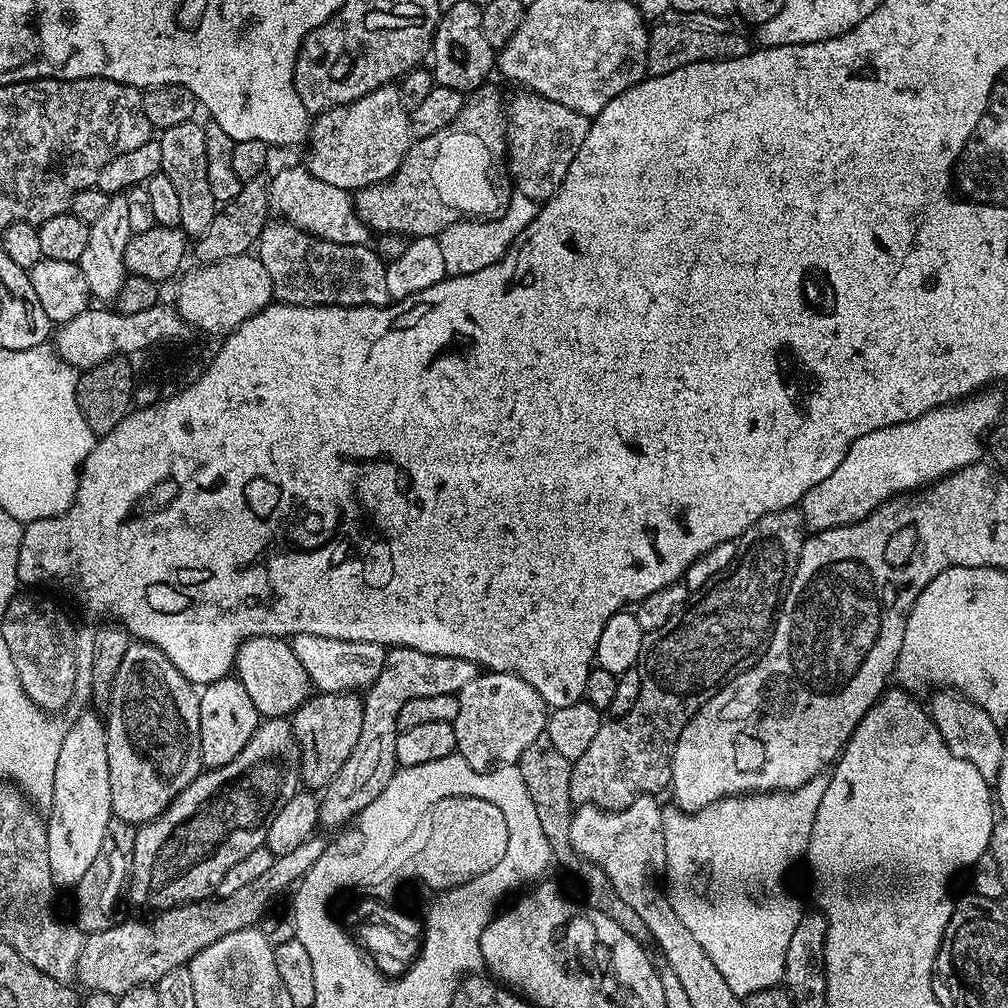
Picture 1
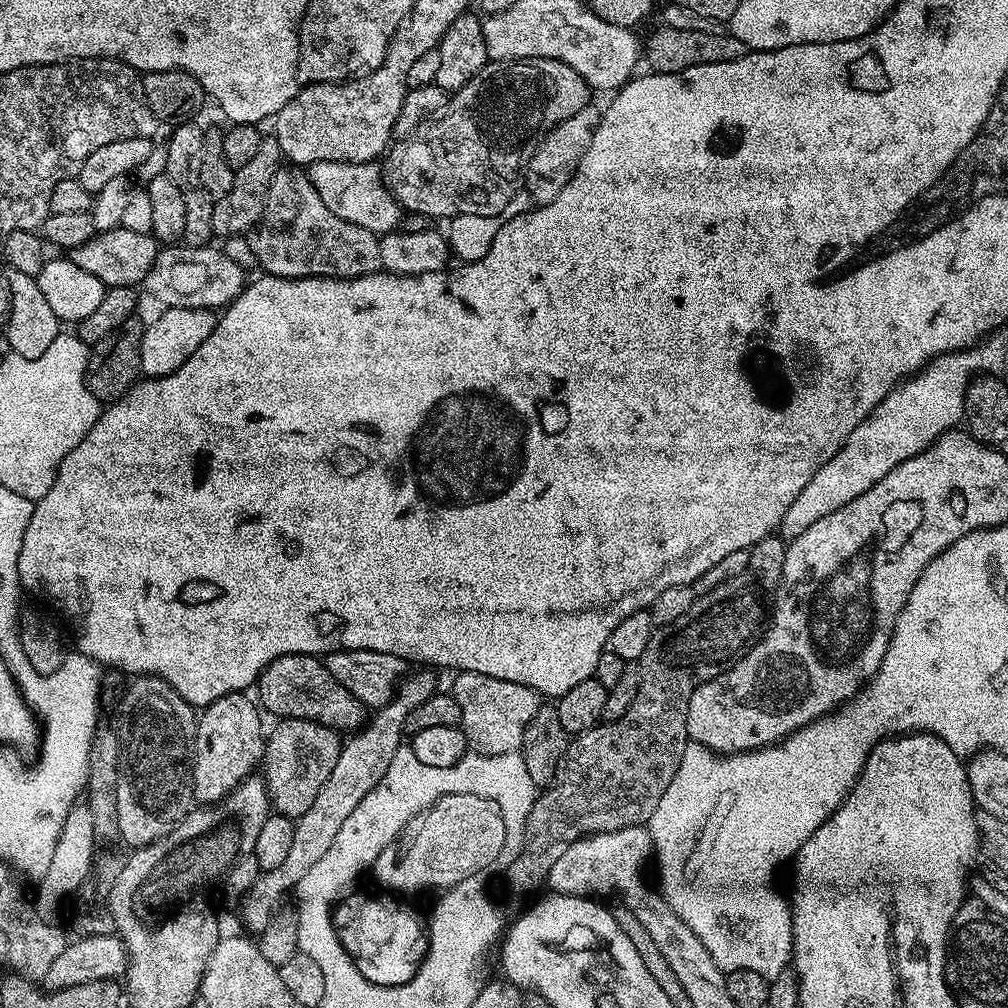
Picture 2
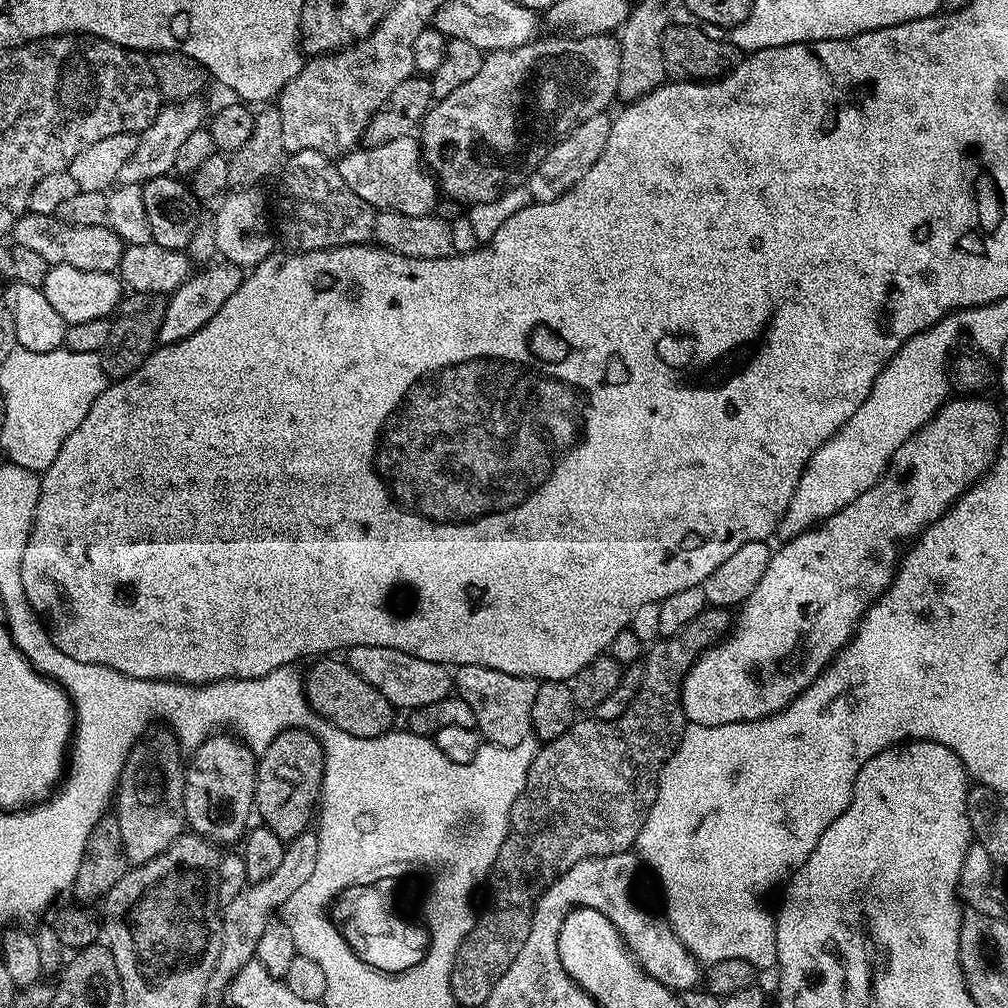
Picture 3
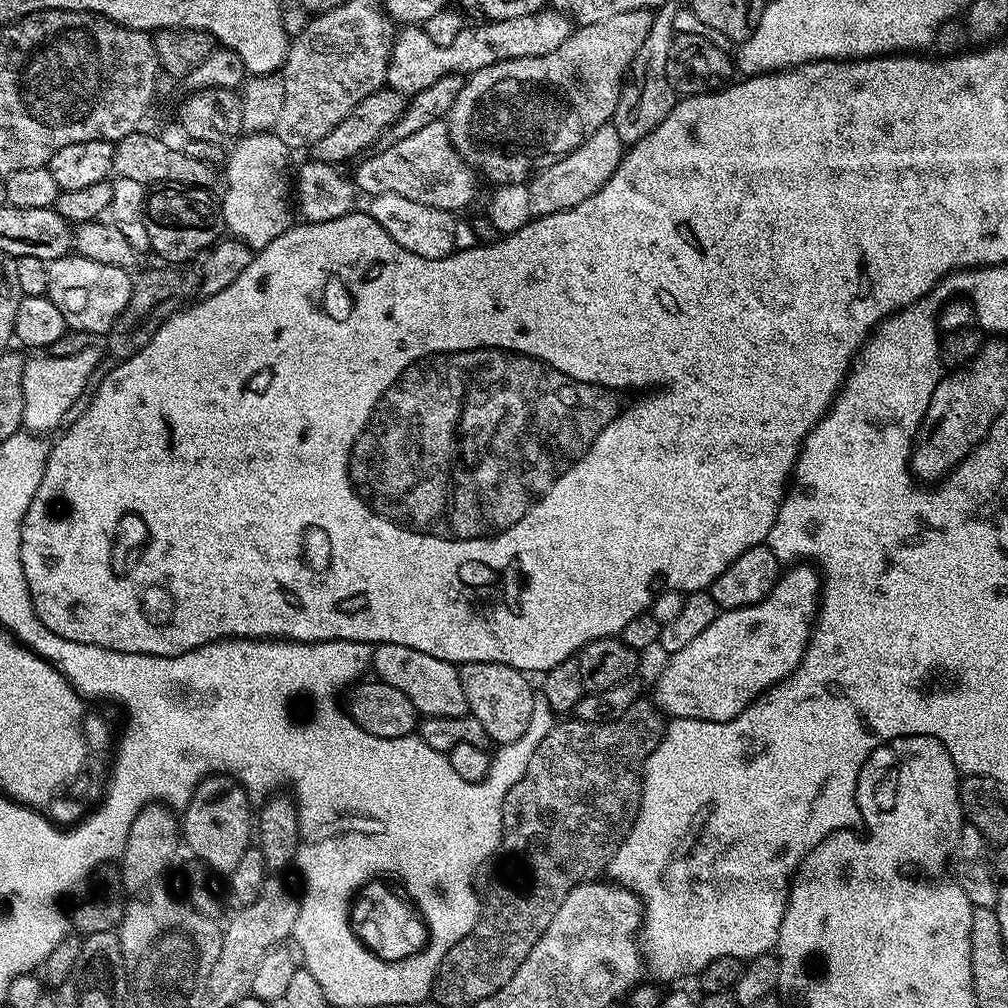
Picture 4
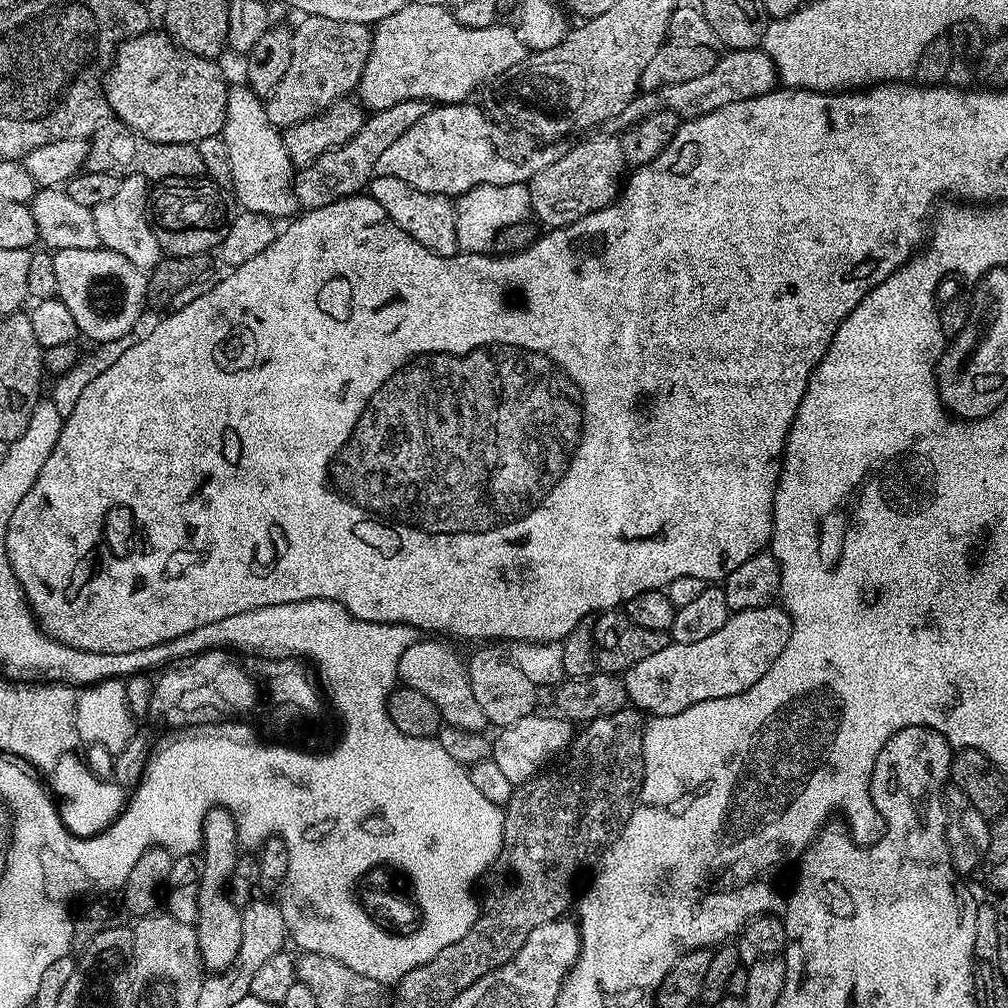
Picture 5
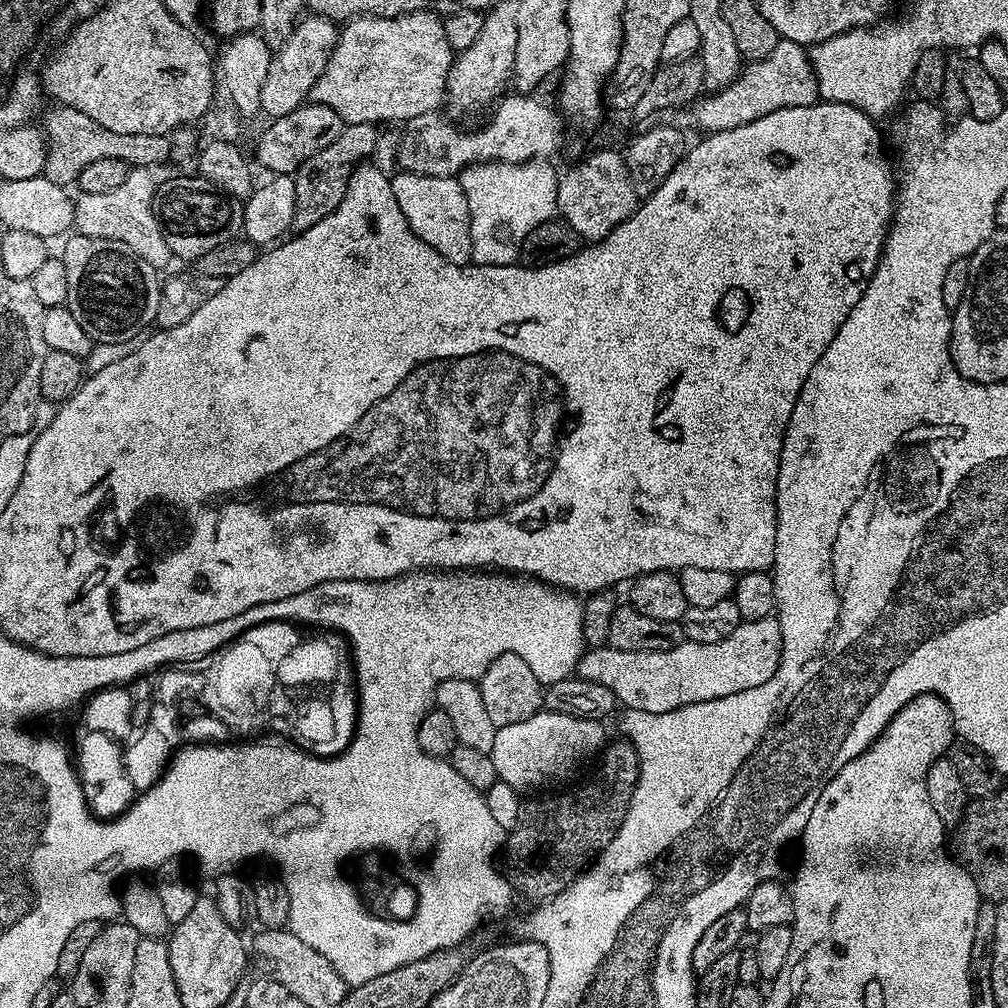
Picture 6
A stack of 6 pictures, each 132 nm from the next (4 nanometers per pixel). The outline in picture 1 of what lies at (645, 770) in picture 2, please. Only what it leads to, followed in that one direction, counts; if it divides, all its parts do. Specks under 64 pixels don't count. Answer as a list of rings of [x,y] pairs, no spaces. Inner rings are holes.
[[[799,507],[778,510],[777,512],[766,514],[762,518],[758,518],[758,522],[754,522],[754,526],[747,528],[747,530],[740,535],[739,540],[735,541],[737,554],[734,560],[720,573],[714,574],[701,589],[691,593],[688,597],[688,601],[686,601],[666,623],[662,626],[658,626],[658,630],[644,633],[644,637],[642,638],[642,650],[640,651],[640,657],[636,663],[636,667],[640,670],[640,681],[642,682],[642,690],[638,694],[638,702],[634,702],[632,709],[624,716],[605,719],[600,725],[598,734],[594,734],[594,742],[590,742],[589,748],[587,748],[577,760],[572,761],[568,798],[573,805],[594,804],[597,808],[605,808],[607,812],[617,812],[626,806],[630,806],[630,802],[634,802],[639,796],[655,797],[657,794],[660,794],[656,792],[662,791],[663,788],[665,791],[665,789],[671,785],[674,750],[678,746],[678,738],[682,734],[682,730],[686,730],[690,718],[694,718],[696,711],[701,708],[706,701],[710,698],[714,698],[714,694],[719,688],[723,688],[725,684],[732,681],[732,679],[736,677],[737,672],[750,670],[766,654],[766,650],[772,641],[772,630],[776,627],[778,609],[796,573],[798,558],[802,554],[802,546],[804,545],[805,539],[806,527],[804,525],[803,514]]]

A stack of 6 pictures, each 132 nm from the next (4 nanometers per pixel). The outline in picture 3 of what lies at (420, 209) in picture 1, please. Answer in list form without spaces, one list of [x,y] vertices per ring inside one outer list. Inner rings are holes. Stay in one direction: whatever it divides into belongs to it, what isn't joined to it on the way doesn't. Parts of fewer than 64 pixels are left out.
[[[581,35],[580,40],[543,40],[537,38],[530,44],[523,44],[510,50],[498,50],[489,52],[484,57],[482,66],[470,82],[458,86],[454,94],[446,94],[446,98],[436,100],[431,110],[424,115],[418,129],[418,143],[420,146],[420,155],[433,177],[438,181],[438,188],[441,193],[444,192],[452,200],[457,200],[463,206],[481,204],[490,202],[498,198],[503,192],[509,192],[512,188],[519,188],[527,185],[528,177],[532,175],[532,169],[542,162],[546,146],[551,145],[553,141],[562,136],[567,136],[586,118],[594,118],[594,114],[599,112],[608,112],[611,109],[612,100],[617,99],[616,91],[618,90],[618,70],[620,69],[620,45],[615,35],[606,36],[586,36]]]

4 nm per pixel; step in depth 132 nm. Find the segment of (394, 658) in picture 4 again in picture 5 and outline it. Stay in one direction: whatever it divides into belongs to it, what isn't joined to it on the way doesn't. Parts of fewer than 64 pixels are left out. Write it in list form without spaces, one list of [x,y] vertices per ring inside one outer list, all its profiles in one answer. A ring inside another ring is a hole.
[[[420,638],[405,650],[396,671],[399,683],[405,688],[418,690],[418,694],[426,694],[426,698],[438,706],[441,721],[447,727],[484,732],[489,722],[486,714],[482,714],[482,706],[478,706],[474,698],[474,690],[470,690],[467,663],[463,659],[460,661],[446,645],[436,640],[439,639]]]

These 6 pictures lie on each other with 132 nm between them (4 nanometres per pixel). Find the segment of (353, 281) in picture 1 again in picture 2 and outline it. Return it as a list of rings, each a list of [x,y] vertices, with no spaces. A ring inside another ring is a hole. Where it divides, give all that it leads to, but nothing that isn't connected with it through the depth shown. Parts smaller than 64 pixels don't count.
[[[300,166],[277,168],[270,186],[266,190],[266,202],[260,215],[260,222],[254,237],[255,263],[261,264],[263,271],[278,278],[310,278],[311,276],[336,276],[348,280],[352,276],[365,276],[381,271],[380,241],[377,233],[362,226],[354,226],[338,218],[326,208],[326,202],[318,198],[318,192],[310,182],[307,171]]]

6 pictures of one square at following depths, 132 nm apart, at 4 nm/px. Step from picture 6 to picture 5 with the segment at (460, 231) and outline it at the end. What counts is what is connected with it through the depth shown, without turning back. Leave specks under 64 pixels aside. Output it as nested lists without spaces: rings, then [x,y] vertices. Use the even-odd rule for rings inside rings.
[[[373,175],[367,189],[367,195],[373,196],[390,219],[410,238],[414,238],[431,252],[440,256],[455,256],[458,252],[458,230],[456,229],[456,205],[449,197],[430,194],[402,182],[402,178]]]

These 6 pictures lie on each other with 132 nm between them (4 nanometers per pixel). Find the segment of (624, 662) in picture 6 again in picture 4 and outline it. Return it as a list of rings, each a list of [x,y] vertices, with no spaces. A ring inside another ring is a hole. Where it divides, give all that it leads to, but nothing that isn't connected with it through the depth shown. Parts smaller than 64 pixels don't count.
[[[807,562],[797,563],[783,573],[776,585],[770,590],[764,600],[756,605],[745,608],[721,611],[690,642],[690,646],[682,646],[682,650],[671,653],[656,680],[655,703],[661,712],[669,717],[681,720],[682,718],[698,718],[699,720],[713,720],[726,722],[733,720],[743,708],[747,708],[752,701],[768,691],[793,672],[802,662],[804,652],[808,648],[808,638],[812,635],[814,617],[818,611],[818,597],[822,592],[822,577],[813,565]]]

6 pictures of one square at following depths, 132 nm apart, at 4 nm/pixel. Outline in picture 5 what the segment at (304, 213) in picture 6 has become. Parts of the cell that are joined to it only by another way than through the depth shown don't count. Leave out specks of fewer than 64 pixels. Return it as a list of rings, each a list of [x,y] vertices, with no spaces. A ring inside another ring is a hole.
[[[407,100],[394,106],[375,109],[365,119],[362,130],[354,134],[342,146],[323,152],[313,164],[299,169],[293,178],[293,192],[301,209],[330,206],[330,202],[338,202],[347,196],[355,196],[367,189],[375,171],[378,158],[386,151],[386,146],[394,143],[418,118],[422,118],[430,107],[426,100]]]

